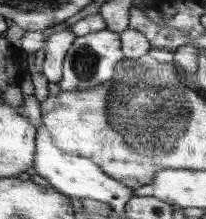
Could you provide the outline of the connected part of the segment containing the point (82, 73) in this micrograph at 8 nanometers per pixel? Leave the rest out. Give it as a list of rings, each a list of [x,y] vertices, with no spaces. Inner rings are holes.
[[[107,28],[91,32],[86,36],[76,37],[66,53],[62,78],[57,83],[60,84],[60,88],[64,92],[84,90],[101,85],[114,76],[116,65],[122,57],[119,34]]]

